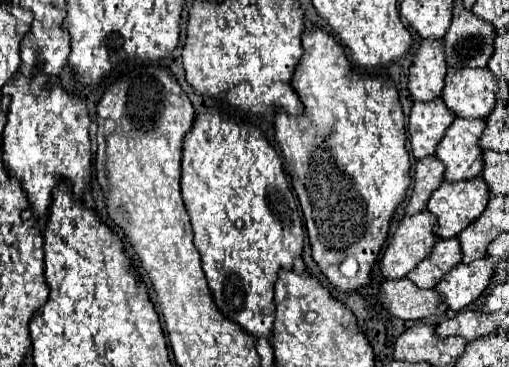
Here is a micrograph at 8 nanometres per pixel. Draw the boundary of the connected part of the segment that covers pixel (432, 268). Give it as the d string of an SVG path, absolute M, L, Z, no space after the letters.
M456 236L450 240L438 240L432 254L426 260L422 260L414 268L414 272L408 274L408 278L414 284L418 284L418 288L434 288L440 282L440 278L460 262L462 262L462 248Z

